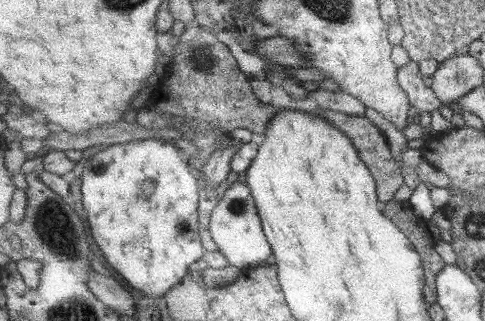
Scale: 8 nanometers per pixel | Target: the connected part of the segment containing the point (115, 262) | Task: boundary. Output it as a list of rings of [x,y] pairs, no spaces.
[[[160,138],[112,144],[86,162],[81,178],[82,203],[95,244],[100,246],[109,265],[134,290],[158,300],[184,282],[192,266],[205,256],[207,250],[201,239],[199,217],[199,179],[189,161],[180,158],[180,150],[176,146]]]

